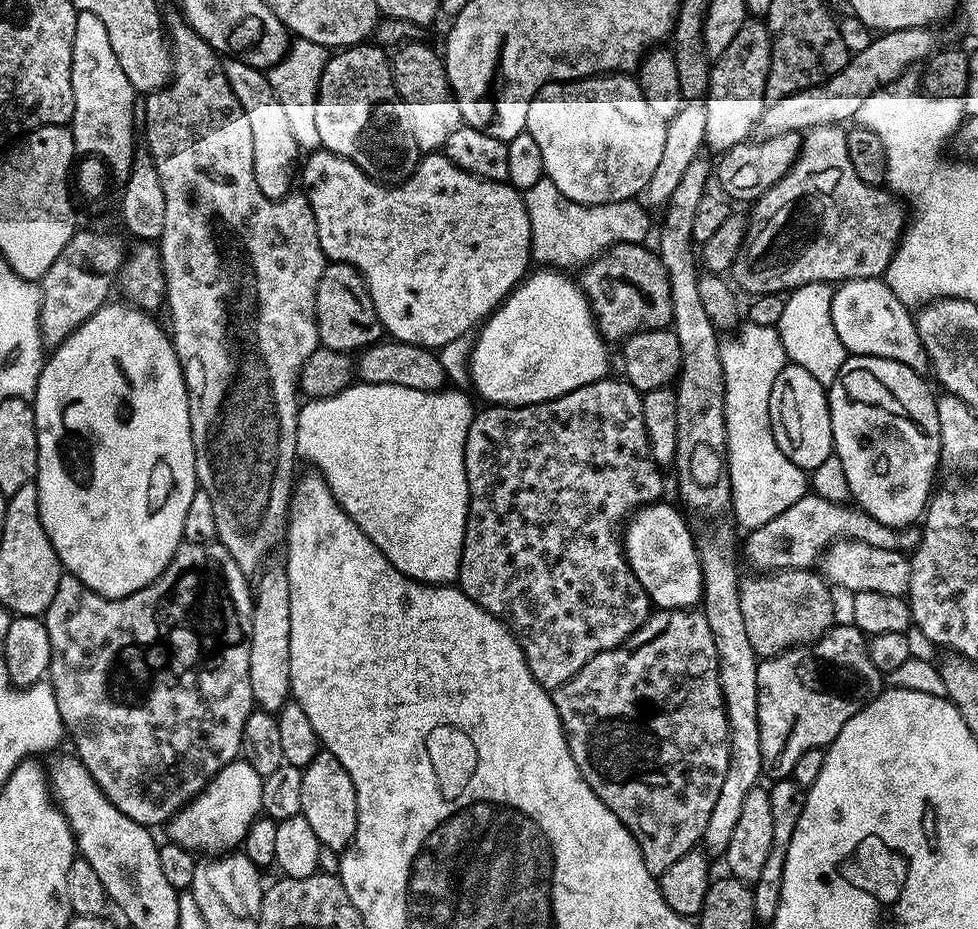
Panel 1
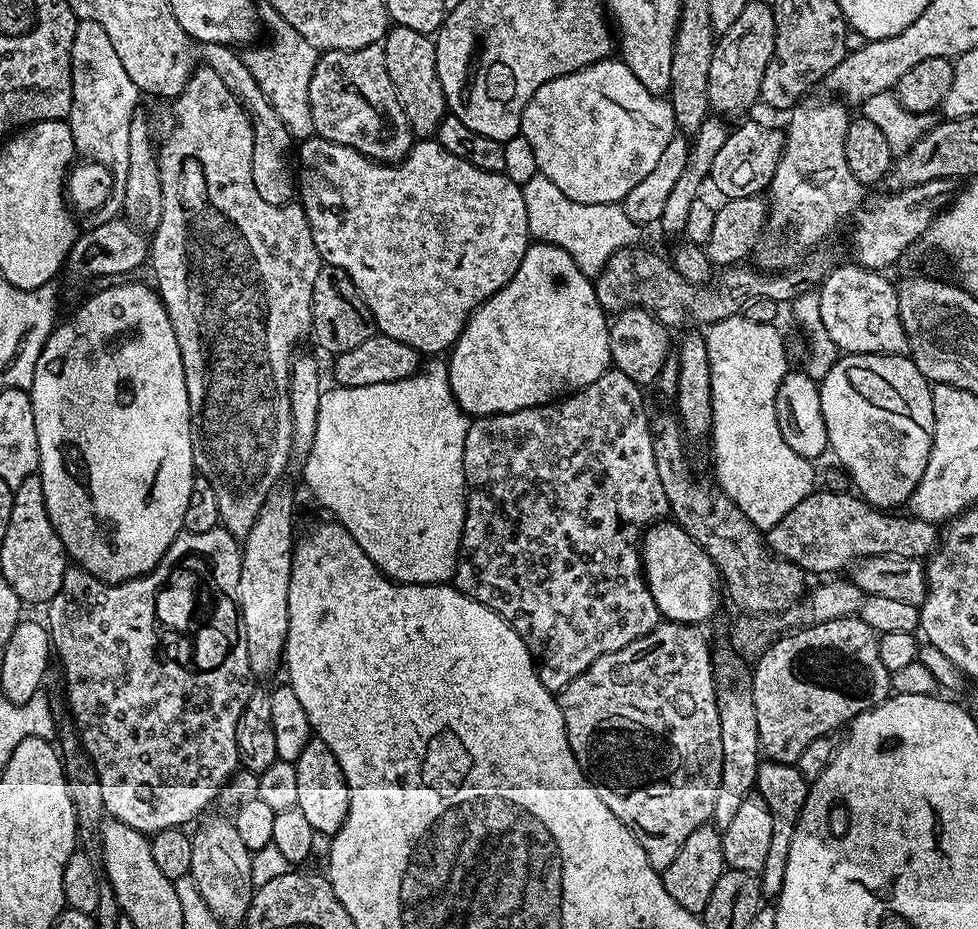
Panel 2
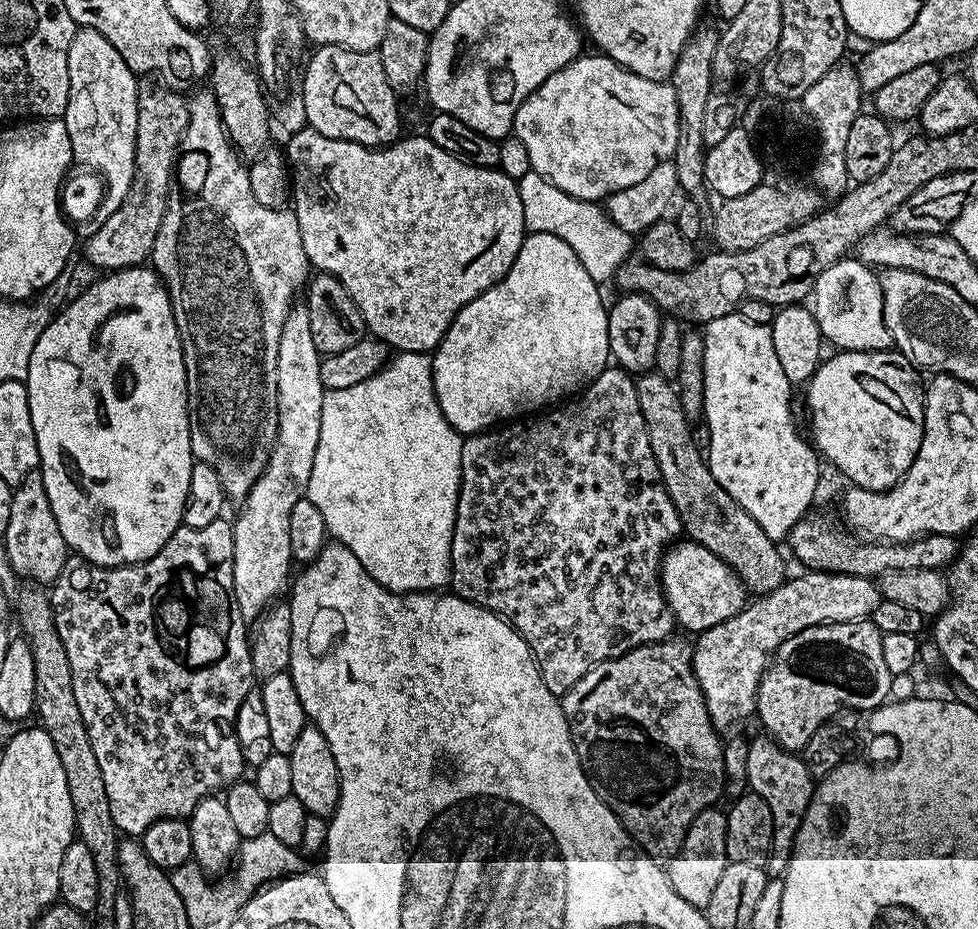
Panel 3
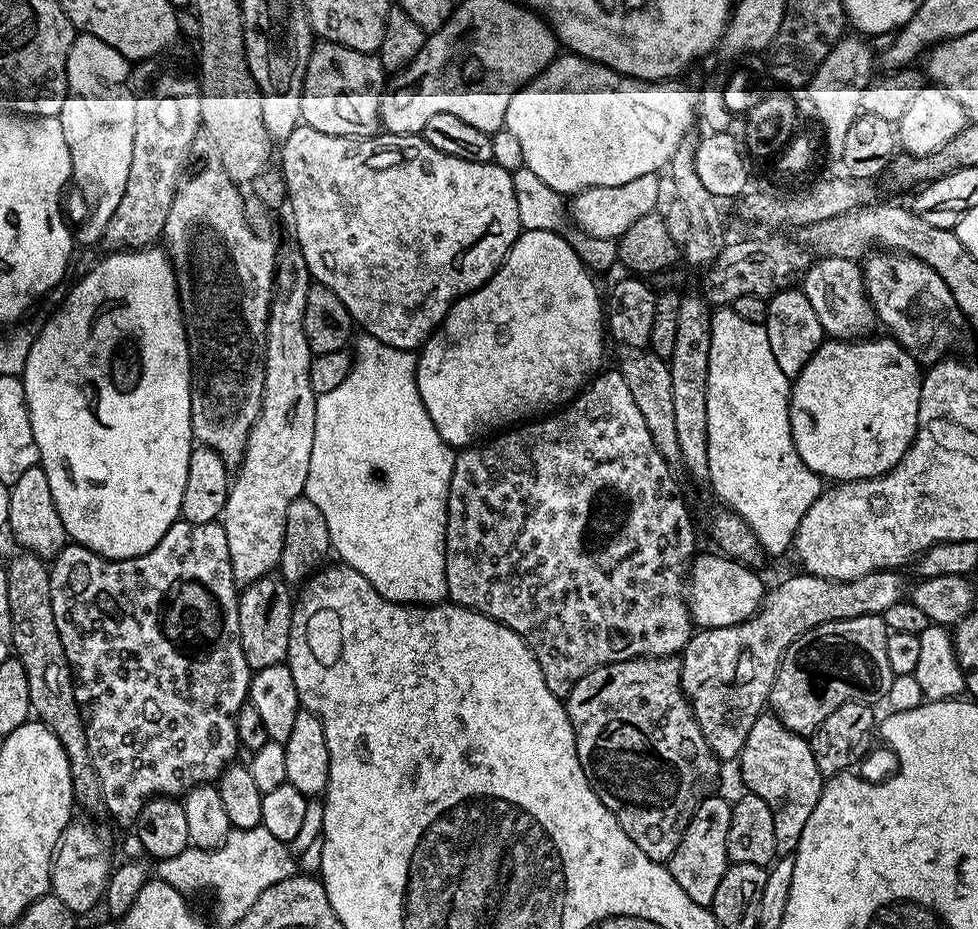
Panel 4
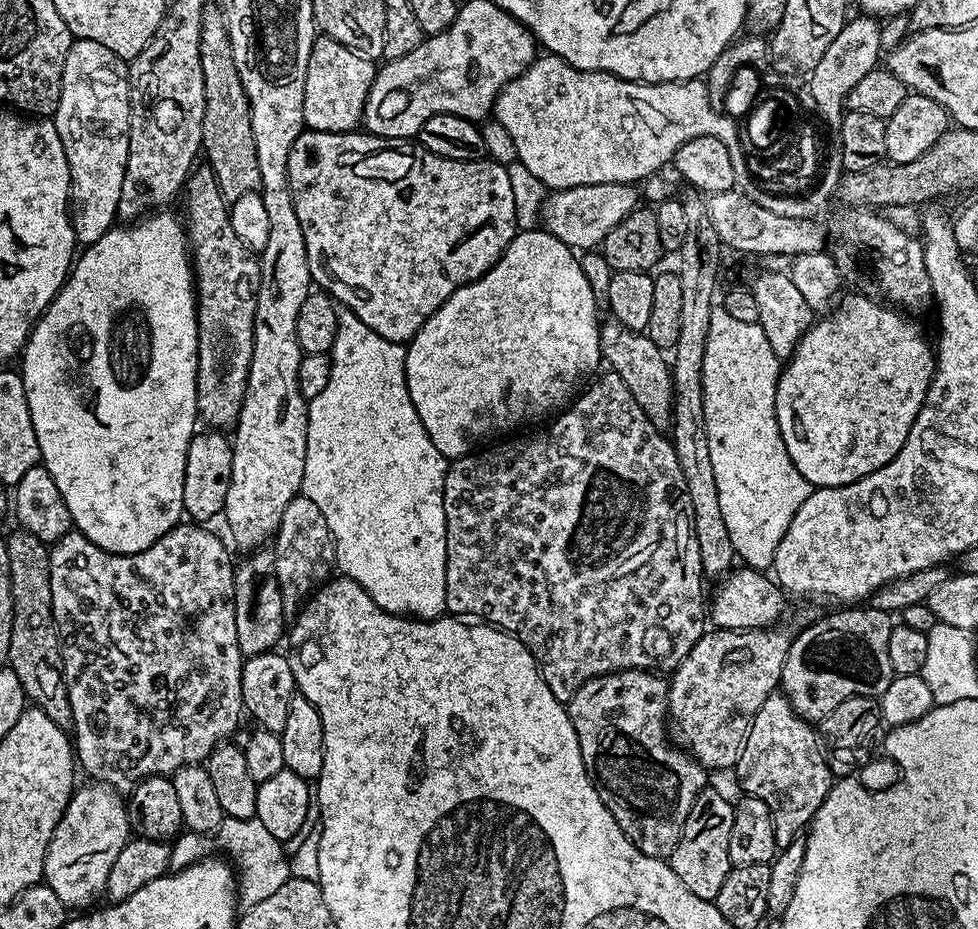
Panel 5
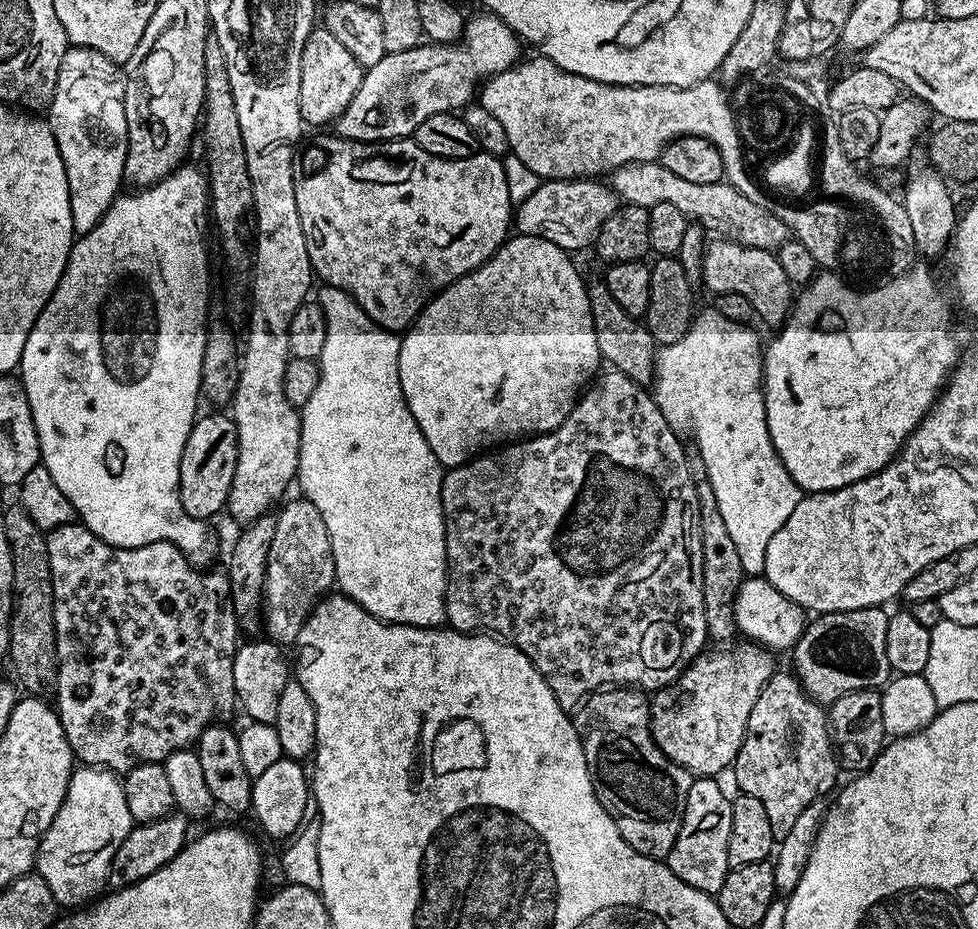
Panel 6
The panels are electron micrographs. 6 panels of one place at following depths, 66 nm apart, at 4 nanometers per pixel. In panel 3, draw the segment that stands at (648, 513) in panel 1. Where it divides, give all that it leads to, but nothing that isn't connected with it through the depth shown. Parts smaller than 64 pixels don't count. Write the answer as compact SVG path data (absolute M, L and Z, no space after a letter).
M687 538L673 543L665 551L660 562L660 587L664 589L675 623L691 634L705 632L710 626L726 622L726 618L742 611L746 603L746 589L740 577L724 565L722 558L710 554L706 546Z

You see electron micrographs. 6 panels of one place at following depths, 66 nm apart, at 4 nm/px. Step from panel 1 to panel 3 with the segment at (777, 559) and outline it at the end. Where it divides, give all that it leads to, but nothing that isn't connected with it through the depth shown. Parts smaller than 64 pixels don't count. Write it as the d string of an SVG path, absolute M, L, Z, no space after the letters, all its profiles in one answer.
M807 514L792 527L786 537L786 544L792 547L793 554L804 563L805 569L817 572L845 572L873 578L878 578L881 573L890 570L944 570L955 561L961 549L957 537L946 534L930 534L918 540L893 544L865 542L851 531L841 528L828 516Z

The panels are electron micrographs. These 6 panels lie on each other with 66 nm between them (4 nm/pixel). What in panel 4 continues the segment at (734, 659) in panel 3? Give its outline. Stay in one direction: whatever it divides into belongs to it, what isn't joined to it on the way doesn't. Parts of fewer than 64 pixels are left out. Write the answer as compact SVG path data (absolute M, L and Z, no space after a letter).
M885 570L871 572L853 580L827 580L821 576L807 574L792 576L789 580L782 581L777 588L769 587L759 610L746 622L721 628L702 628L689 638L679 657L682 690L684 697L688 699L688 705L692 707L692 717L698 722L717 760L735 761L739 757L742 746L746 742L746 734L750 734L750 726L754 726L761 712L765 711L768 695L774 686L776 671L788 647L799 636L806 634L806 630L819 624L859 616L879 616L890 610L894 602L905 599L910 588L910 584L904 581L902 573L903 571L900 570Z

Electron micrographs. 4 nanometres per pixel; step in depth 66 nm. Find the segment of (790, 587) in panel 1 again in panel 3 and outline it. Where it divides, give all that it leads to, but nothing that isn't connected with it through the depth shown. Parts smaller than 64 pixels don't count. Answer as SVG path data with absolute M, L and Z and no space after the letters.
M649 370L635 377L636 393L638 394L638 406L642 410L642 418L646 422L646 434L650 438L650 450L654 450L654 458L658 462L658 470L666 490L670 494L670 502L674 502L674 510L678 510L678 518L683 535L692 540L695 544L706 546L710 554L722 558L722 562L727 568L731 568L735 575L740 577L745 589L752 594L763 594L772 592L777 586L783 584L786 579L784 573L784 556L779 552L777 541L769 538L766 530L718 486L714 474L709 470L706 463L706 456L703 451L696 449L696 444L692 441L692 434L688 430L690 421L682 410L680 393L677 385L660 375L655 370Z

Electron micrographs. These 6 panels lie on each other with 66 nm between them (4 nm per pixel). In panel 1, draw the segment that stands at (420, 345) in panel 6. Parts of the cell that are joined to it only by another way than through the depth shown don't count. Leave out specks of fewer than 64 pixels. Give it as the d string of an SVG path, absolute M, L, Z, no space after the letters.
M544 266L536 271L540 272L533 271L513 288L503 304L479 325L475 333L477 336L476 345L472 348L472 384L476 387L477 394L489 405L521 408L527 404L541 404L570 394L609 375L609 345L596 327L596 319L592 316L592 308L583 288L573 277L572 280L568 277L571 275L567 271L551 266Z

